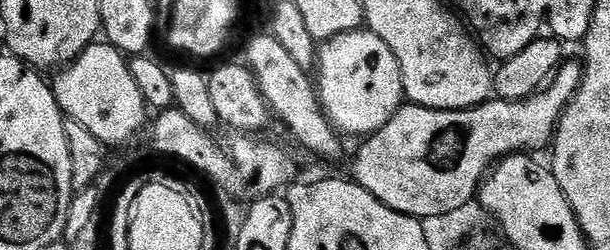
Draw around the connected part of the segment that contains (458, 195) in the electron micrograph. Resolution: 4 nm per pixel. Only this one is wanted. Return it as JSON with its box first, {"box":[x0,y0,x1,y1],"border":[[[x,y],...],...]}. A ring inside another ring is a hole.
{"box":[350,62,584,222],"border":[[[564,62],[560,64],[550,83],[548,83],[546,87],[544,87],[542,90],[536,92],[534,96],[530,96],[530,98],[528,98],[527,100],[500,100],[498,98],[492,98],[488,100],[485,104],[478,104],[478,106],[475,108],[462,108],[461,110],[437,110],[436,108],[426,108],[425,106],[421,106],[420,104],[413,104],[410,102],[404,103],[403,107],[395,111],[395,113],[393,114],[393,118],[389,118],[389,122],[385,122],[385,126],[381,126],[381,130],[377,130],[376,132],[371,133],[370,136],[366,137],[366,139],[364,139],[362,143],[360,143],[363,145],[361,145],[360,148],[357,149],[355,152],[355,161],[353,161],[351,164],[352,173],[350,172],[350,175],[353,177],[356,184],[360,184],[361,187],[365,190],[369,190],[369,194],[373,194],[373,198],[377,198],[381,201],[382,204],[384,204],[385,206],[389,206],[389,210],[397,210],[398,212],[400,212],[401,214],[405,214],[406,216],[414,216],[415,219],[420,222],[433,219],[435,216],[447,216],[451,211],[461,211],[466,203],[469,203],[476,199],[479,186],[483,183],[484,176],[486,176],[487,173],[491,171],[493,165],[496,162],[505,159],[505,157],[507,156],[514,156],[516,154],[526,153],[528,150],[535,150],[531,148],[543,148],[546,146],[546,144],[548,147],[548,145],[550,145],[552,141],[554,141],[555,128],[559,125],[559,117],[562,116],[565,109],[569,106],[569,102],[571,101],[571,99],[575,97],[575,92],[581,86],[581,82],[583,81],[583,69],[584,65],[582,63],[570,64],[570,62]]]}

